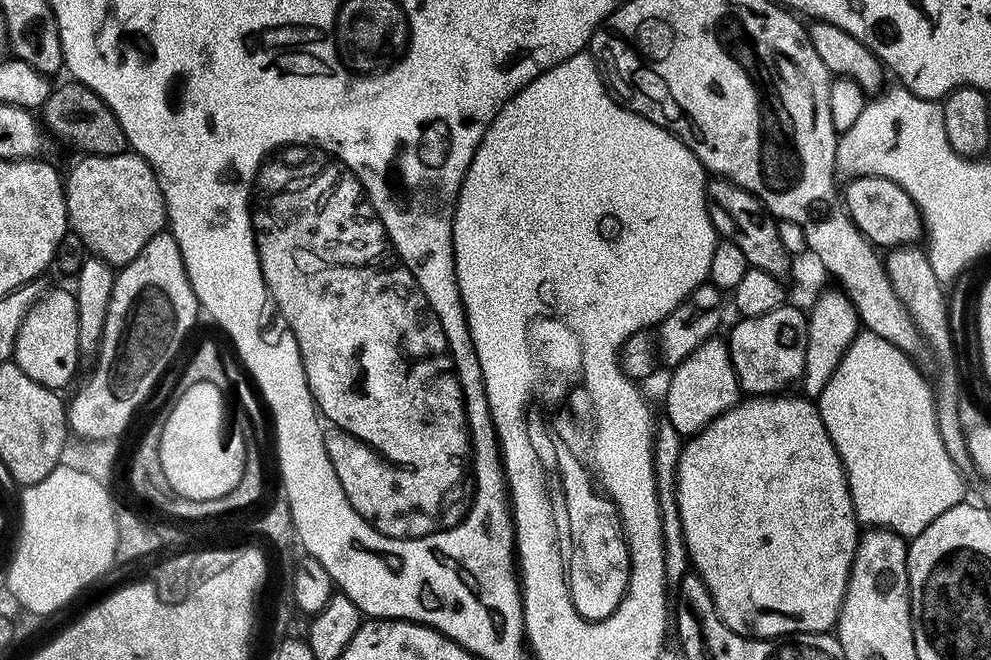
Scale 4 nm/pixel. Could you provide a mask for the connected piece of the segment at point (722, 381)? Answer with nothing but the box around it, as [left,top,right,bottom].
[663,338,742,438]

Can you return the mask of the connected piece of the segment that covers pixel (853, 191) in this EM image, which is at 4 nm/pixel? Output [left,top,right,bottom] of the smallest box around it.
[842,176,919,248]

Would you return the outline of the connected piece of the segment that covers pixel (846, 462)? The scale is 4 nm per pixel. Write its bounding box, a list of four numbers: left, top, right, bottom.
[818,334,965,538]

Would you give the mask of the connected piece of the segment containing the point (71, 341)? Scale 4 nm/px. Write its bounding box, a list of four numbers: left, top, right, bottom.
[12,291,82,390]

